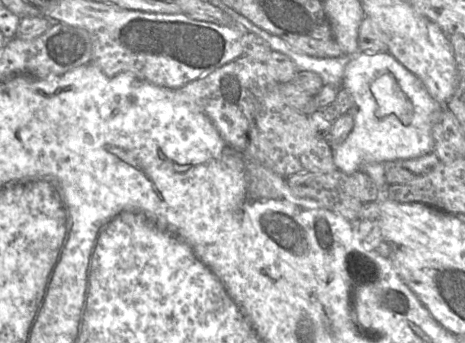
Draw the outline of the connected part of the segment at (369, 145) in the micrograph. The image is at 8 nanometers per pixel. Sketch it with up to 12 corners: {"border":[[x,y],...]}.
{"border":[[388,51],[358,52],[342,87],[346,174],[434,151],[445,104]]}

